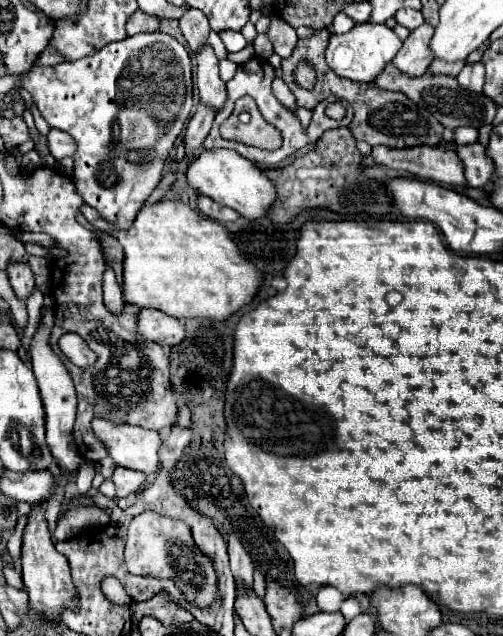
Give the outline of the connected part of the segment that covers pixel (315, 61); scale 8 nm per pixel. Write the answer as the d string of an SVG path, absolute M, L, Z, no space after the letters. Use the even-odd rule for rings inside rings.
M323 29L323 31L315 31L315 35L309 39L299 39L291 57L283 59L281 79L289 85L291 93L297 99L297 105L311 109L331 95L345 99L353 107L353 121L349 125L353 137L357 141L367 141L373 147L387 145L391 149L407 149L407 147L419 147L419 145L431 145L431 147L441 145L445 127L431 113L421 111L407 95L397 93L397 91L383 91L371 83L355 83L355 81L347 81L347 79L335 75L323 61L323 49L327 47L327 37L329 37L329 31ZM301 61L307 61L317 73L317 83L313 89L303 89L295 81L295 69Z

